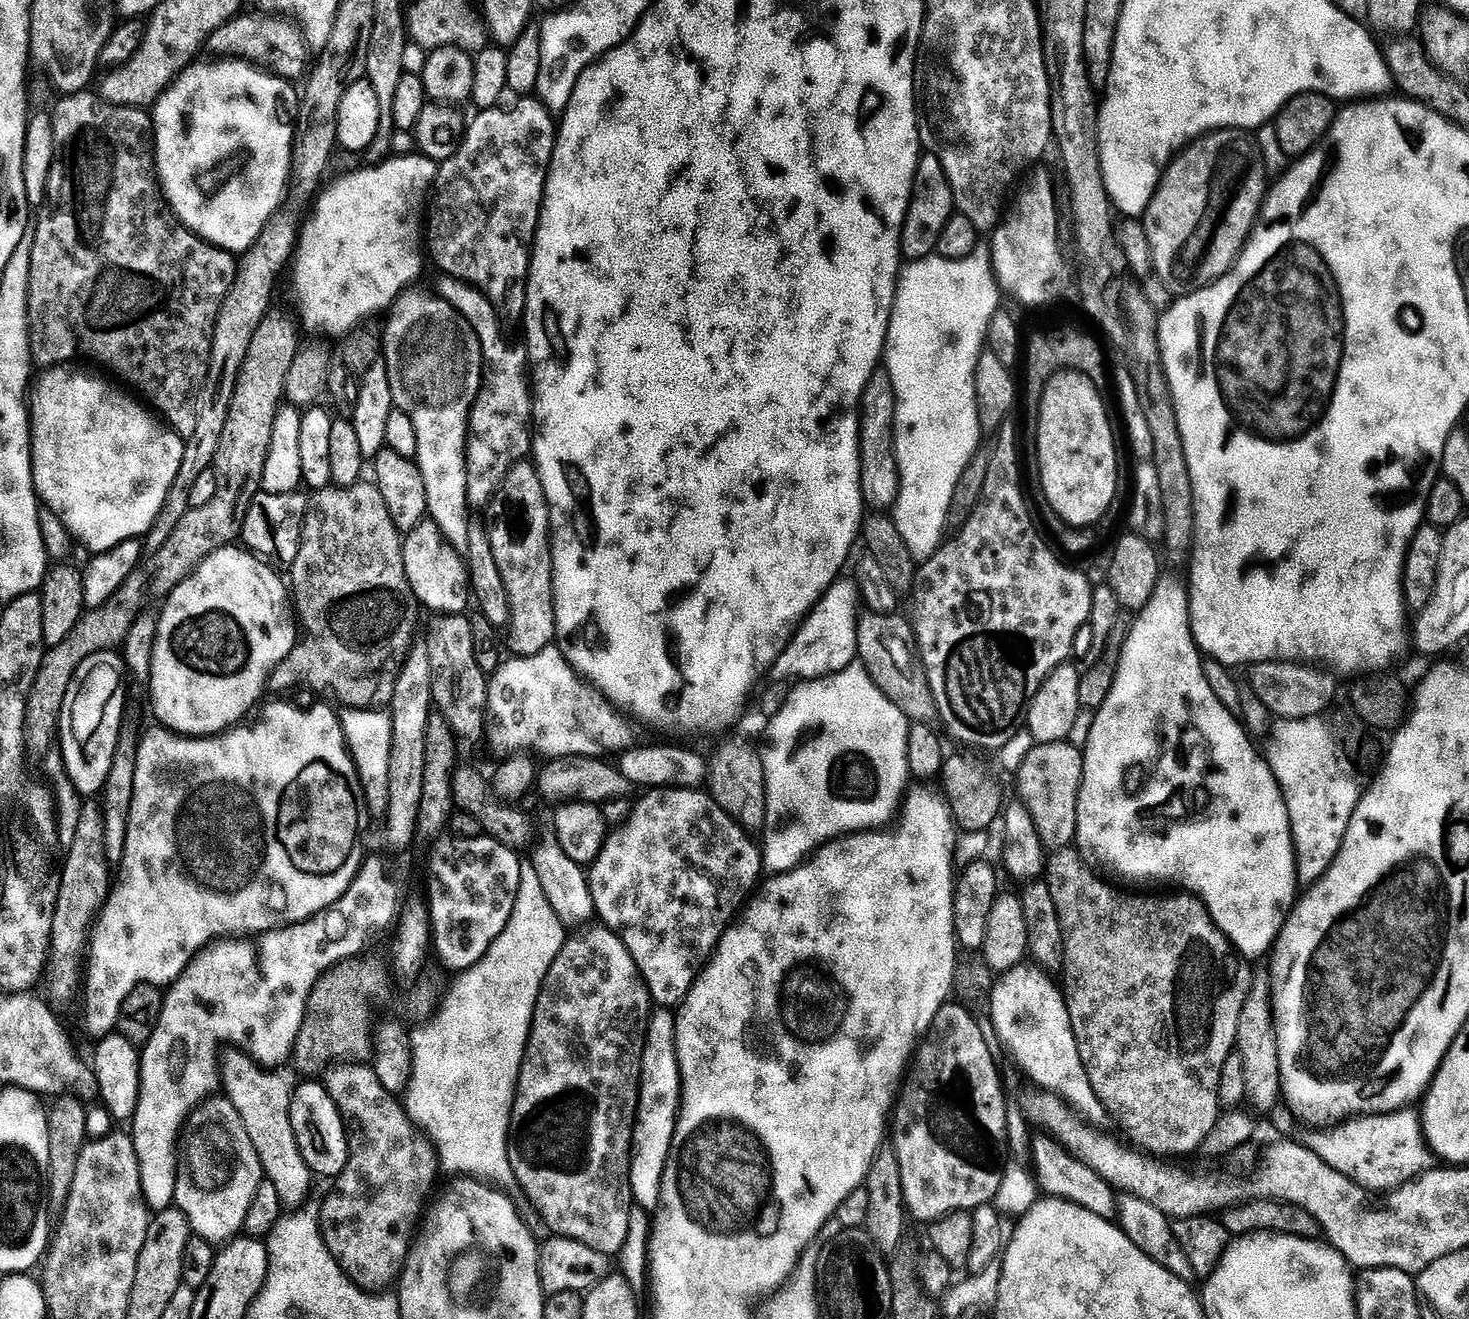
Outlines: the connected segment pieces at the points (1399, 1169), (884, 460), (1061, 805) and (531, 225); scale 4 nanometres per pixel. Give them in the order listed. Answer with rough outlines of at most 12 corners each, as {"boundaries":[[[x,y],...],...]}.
{"boundaries":[[[1412,1110],[1360,1114],[1314,1133],[1307,1147],[1368,1144],[1346,1178],[1371,1192],[1433,1167]],[[877,368],[860,399],[860,491],[872,510],[900,493],[896,395]],[[1035,743],[1014,773],[1045,849],[1073,847],[1084,753]],[[477,111],[439,165],[426,252],[523,317],[558,120]]]}

